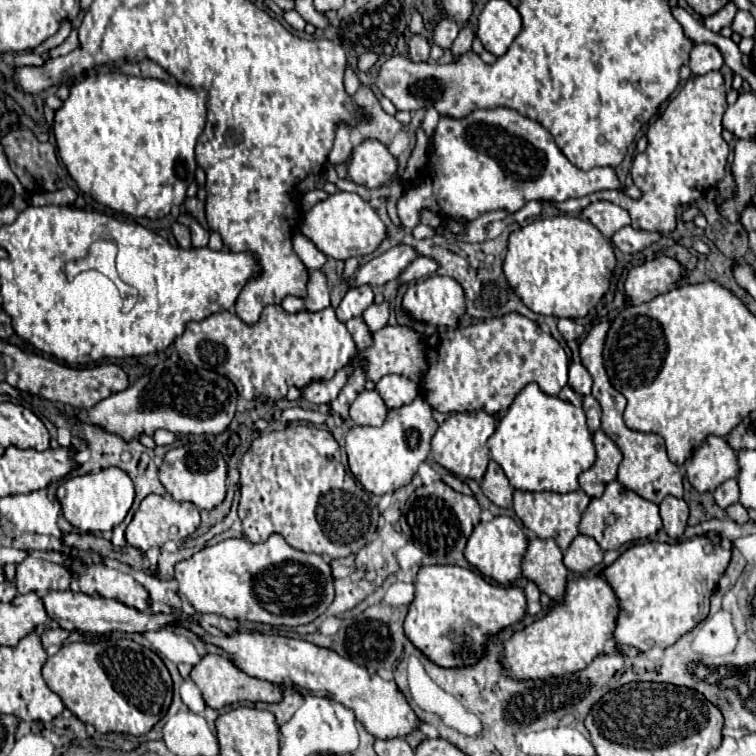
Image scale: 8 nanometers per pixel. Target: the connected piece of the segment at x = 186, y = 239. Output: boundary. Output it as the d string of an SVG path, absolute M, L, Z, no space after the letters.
M174 223L174 225L172 225L172 233L174 233L174 237L176 237L176 241L178 241L180 247L184 247L184 249L192 249L190 231L188 231L186 225L182 225L182 223Z

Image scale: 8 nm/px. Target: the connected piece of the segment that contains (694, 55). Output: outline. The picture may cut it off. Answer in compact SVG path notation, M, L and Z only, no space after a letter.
M694 43L690 51L690 63L694 75L704 75L708 71L718 71L724 65L724 57L716 45L710 43Z

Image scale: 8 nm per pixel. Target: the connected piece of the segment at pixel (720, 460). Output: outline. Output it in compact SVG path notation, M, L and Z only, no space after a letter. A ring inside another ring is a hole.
M710 435L702 441L702 445L698 445L692 455L688 457L688 461L684 463L686 473L688 473L688 481L696 491L714 491L722 481L732 479L738 475L738 461L736 461L736 451L730 449L730 445L726 443L726 439Z

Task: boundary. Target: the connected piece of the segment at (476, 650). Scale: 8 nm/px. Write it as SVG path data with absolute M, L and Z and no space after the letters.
M456 565L420 567L414 587L416 597L404 621L404 633L418 651L444 669L476 665L490 639L504 627L518 625L526 615L526 597L520 587L492 585L480 573Z

